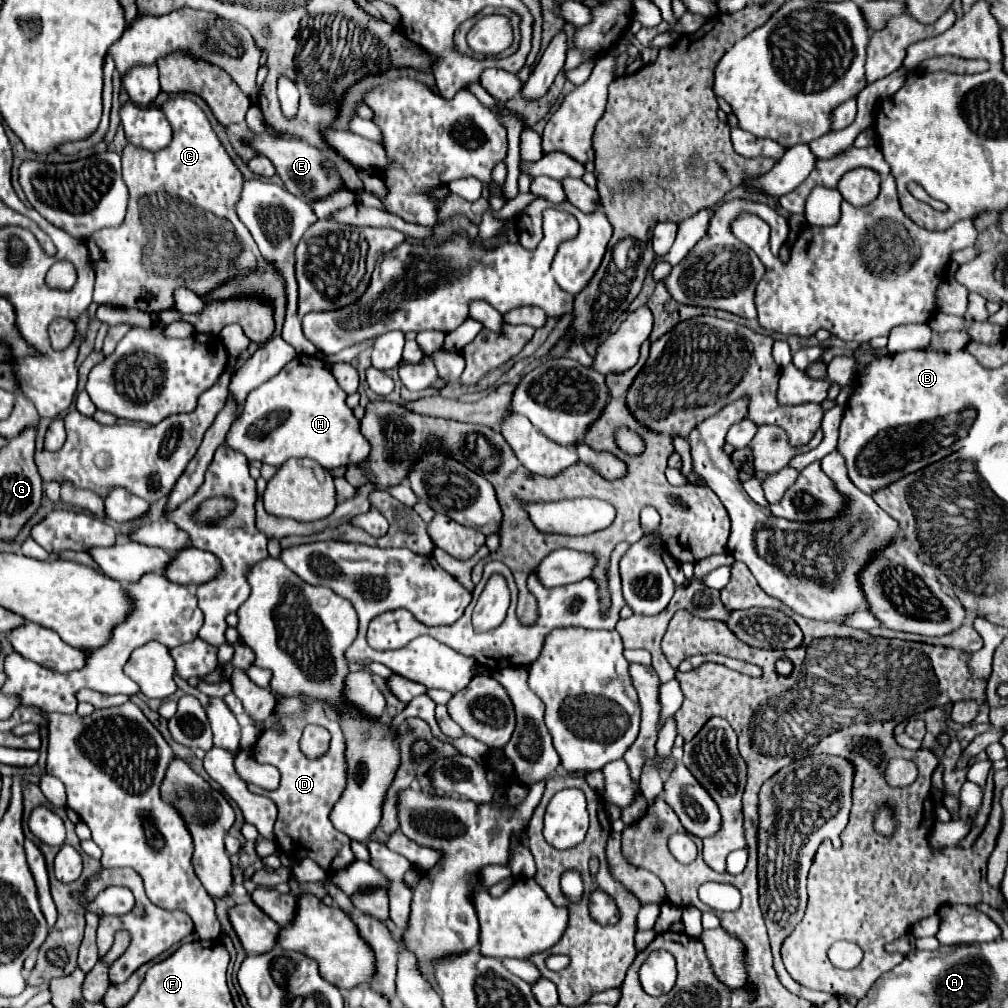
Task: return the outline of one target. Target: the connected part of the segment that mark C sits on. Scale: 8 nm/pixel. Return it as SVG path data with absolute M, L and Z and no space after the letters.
M186 97L170 99L164 103L162 111L172 123L172 143L156 153L140 147L124 149L122 175L130 191L126 217L122 225L100 229L88 239L96 271L94 303L98 305L136 307L150 313L172 309L176 287L186 287L196 295L206 295L222 281L240 273L250 273L256 263L262 263L256 241L236 215L236 203L244 179L212 131L204 111Z

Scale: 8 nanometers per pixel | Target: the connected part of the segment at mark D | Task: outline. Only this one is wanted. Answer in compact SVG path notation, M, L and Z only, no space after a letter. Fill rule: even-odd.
M286 697L286 701L280 703L280 707L276 707L276 715L280 715L282 729L280 731L264 729L252 747L252 755L258 763L270 763L280 771L280 775L282 775L280 787L274 791L268 791L258 785L248 785L248 789L258 795L268 795L276 803L278 819L274 825L274 839L278 843L278 849L284 855L290 857L292 861L300 861L300 859L308 857L308 859L316 861L328 875L334 875L338 871L348 869L356 861L356 857L350 849L350 839L344 833L336 831L332 827L332 823L328 821L328 815L330 815L334 803L340 799L340 795L346 787L344 735L340 731L340 725L324 715L324 709L320 707L318 701L304 707L304 703L300 703L300 699ZM308 723L322 725L332 735L330 749L320 759L308 759L298 747L302 731Z

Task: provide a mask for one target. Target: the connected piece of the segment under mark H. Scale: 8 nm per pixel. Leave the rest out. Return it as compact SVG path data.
M296 355L278 375L270 377L248 395L240 419L232 423L226 435L226 443L232 449L244 453L248 461L262 461L274 467L282 467L292 457L298 459L308 457L318 461L324 469L336 469L336 467L360 465L370 455L370 443L360 433L360 421L346 405L346 393L338 387L330 367L324 361L306 355Z

